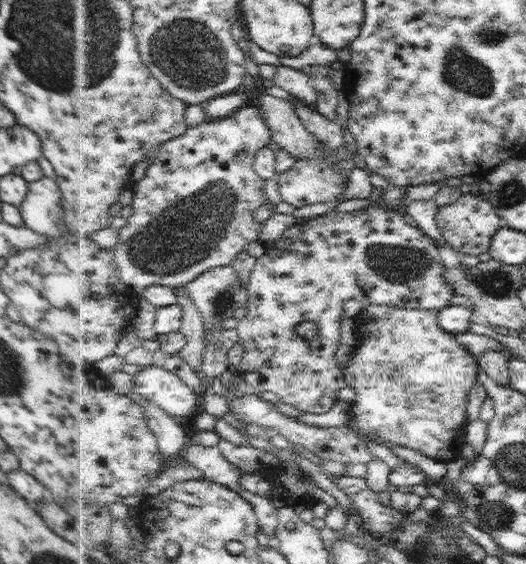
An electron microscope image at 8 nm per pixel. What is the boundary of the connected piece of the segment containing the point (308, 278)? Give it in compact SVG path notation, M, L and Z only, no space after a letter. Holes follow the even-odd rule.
M367 207L362 213L346 212L336 213L331 212L327 215L319 216L319 218L310 220L306 223L297 222L293 225L278 241L270 241L266 245L266 252L262 257L257 259L254 271L251 274L251 283L249 285L250 303L248 306L248 314L240 320L238 331L241 335L241 342L246 345L246 353L242 358L241 366L238 372L243 377L260 377L265 380L267 390L276 393L280 400L284 403L291 404L300 411L314 412L317 414L325 414L331 412L333 407L339 401L339 392L343 388L347 388L346 376L344 375L344 364L338 362L337 353L342 345L342 326L343 315L345 312L345 303L347 300L361 300L365 304L379 303L382 305L395 305L401 308L416 308L423 310L441 311L451 304L451 300L455 298L455 287L450 285L446 277L446 266L441 260L439 254L439 246L441 244L429 236L421 227L411 226L400 212L393 209L385 209L378 207ZM314 320L318 325L318 337L314 339L303 338L299 334L299 326L303 322L311 322Z

